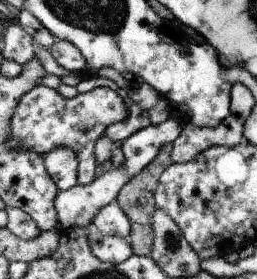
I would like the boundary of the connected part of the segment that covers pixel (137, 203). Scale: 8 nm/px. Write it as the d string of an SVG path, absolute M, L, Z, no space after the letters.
M172 142L166 143L160 148L156 159L137 173L134 177L129 178L126 185L119 192L118 197L116 197L116 203L122 211L126 212L128 219L130 220L131 230L129 235L129 242L132 246L133 253L140 256L148 256L152 251L154 243L154 233L152 229L152 215L156 210L156 205L154 201L154 194L156 189L158 189L158 184L160 181L160 176L164 173L164 170L172 163L171 159Z

